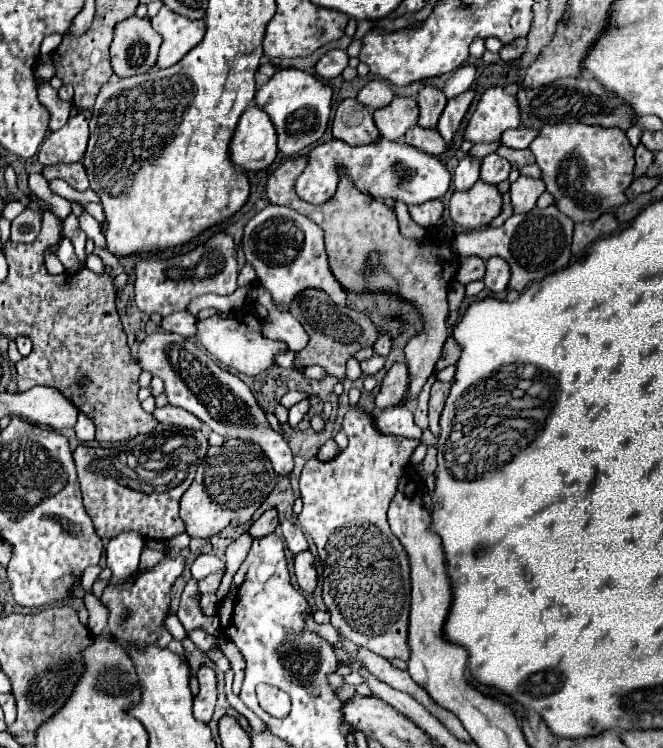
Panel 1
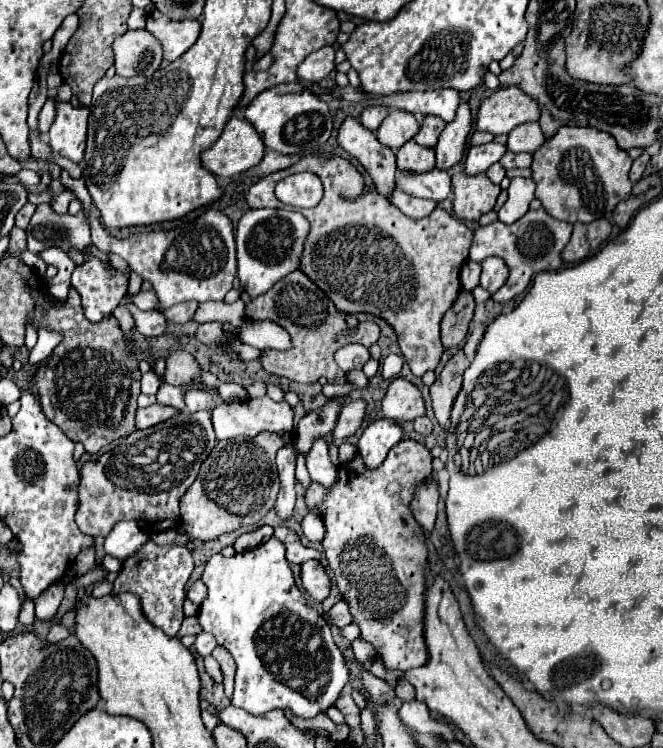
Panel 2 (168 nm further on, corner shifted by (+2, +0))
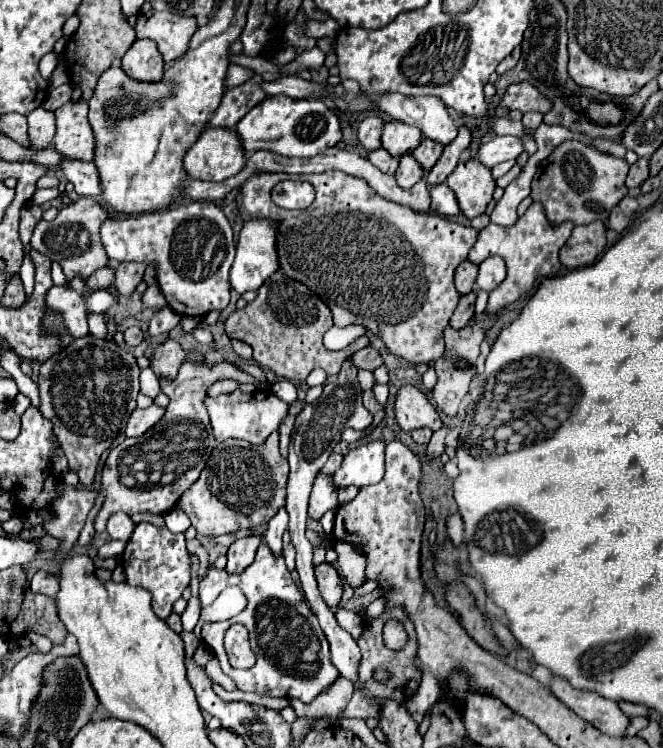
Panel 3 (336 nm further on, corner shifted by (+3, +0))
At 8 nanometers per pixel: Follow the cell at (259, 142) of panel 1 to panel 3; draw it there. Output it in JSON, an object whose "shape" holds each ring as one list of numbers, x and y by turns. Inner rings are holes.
{"shape":[[207,128,197,144,185,154,189,178,221,182,245,166,245,152,237,132,229,128]]}

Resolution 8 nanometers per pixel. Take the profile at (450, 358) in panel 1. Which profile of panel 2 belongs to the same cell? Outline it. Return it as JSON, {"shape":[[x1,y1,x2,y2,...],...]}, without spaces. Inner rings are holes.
{"shape":[[462,290,452,308,446,312,442,320,442,344,444,348,460,346,468,334,468,324,474,314,474,296,472,292]]}

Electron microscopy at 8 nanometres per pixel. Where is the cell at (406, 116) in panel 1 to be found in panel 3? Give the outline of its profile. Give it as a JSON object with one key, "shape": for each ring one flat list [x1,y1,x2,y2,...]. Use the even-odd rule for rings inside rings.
{"shape":[[391,120,383,126,383,136,381,136,381,146,391,154,391,156,403,156,405,152,413,152,421,142,421,130,407,126,403,122]]}

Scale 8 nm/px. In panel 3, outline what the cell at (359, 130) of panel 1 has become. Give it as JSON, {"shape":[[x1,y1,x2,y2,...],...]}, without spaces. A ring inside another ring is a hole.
{"shape":[[377,148,373,152,367,152,367,160,377,166,381,172,389,172,389,174,395,174,397,166,399,166,399,160,393,158,389,152,385,152,383,148]]}

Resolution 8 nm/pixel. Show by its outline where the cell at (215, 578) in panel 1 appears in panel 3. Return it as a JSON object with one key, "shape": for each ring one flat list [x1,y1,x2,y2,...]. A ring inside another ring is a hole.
{"shape":[[261,544,255,562,239,574,229,574,227,570,217,570,215,566,209,566,207,574,199,582,201,608,213,604,215,598,229,586,237,586,243,590,243,594,247,596,247,608,225,622,205,622,201,628,201,636,203,642,211,648,211,652,219,658,223,672,233,678,237,690,311,702,339,678,337,668,333,668,329,644,325,634,321,632,317,616,305,602,303,592,295,586,289,570,285,568,283,556,275,556,273,550,267,548,267,544],[237,622,249,630,251,650,257,656,255,666,249,670,235,670,229,664,223,646,225,632,231,624]]}

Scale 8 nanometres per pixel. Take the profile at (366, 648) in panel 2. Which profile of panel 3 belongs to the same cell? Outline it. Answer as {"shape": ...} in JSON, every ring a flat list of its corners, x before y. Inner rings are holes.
{"shape":[[339,608,337,610,337,620,339,620,339,626,345,628,355,640,361,636,363,622,361,622,361,616,357,612,347,610,347,608]]}

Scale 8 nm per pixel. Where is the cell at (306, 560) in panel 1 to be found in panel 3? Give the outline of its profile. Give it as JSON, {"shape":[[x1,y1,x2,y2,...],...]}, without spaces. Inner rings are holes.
{"shape":[[323,562,319,566,315,566,315,576,317,576,317,582,319,582,319,592,325,600,325,604,329,608,335,608,341,600,341,594,343,594,343,588,341,588,341,578,337,574,337,570]]}

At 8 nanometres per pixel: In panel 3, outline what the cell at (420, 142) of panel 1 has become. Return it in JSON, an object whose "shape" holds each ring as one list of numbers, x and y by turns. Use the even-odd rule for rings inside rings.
{"shape":[[405,154,401,156,399,160,399,168,395,172,395,178,397,178,397,184,405,190,409,190,413,184,417,184,421,178,425,176,425,170,421,168,421,164,411,156,411,154]]}

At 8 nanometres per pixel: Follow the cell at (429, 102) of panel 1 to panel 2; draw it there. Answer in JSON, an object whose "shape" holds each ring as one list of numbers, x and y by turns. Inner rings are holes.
{"shape":[[426,116,422,120,422,126,420,126,420,132,414,136,414,142,420,144,420,146,426,146,426,148,434,148,436,142,438,142,438,136,442,134,444,130,444,122,436,116]]}

